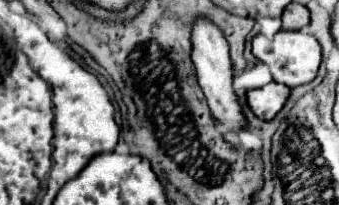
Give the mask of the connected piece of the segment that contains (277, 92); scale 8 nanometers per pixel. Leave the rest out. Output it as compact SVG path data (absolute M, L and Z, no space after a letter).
M269 82L263 88L247 92L247 106L259 120L271 120L285 104L289 88L277 82Z

